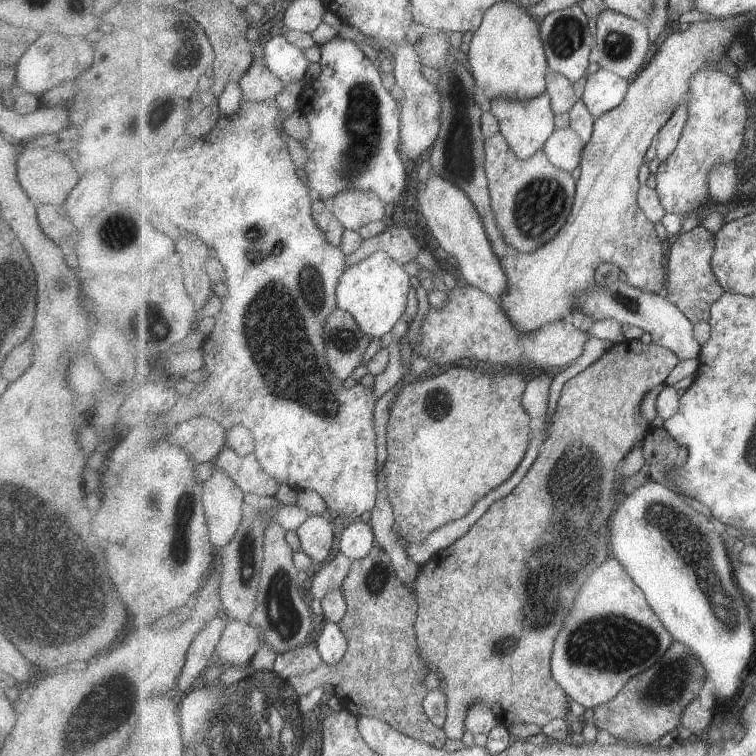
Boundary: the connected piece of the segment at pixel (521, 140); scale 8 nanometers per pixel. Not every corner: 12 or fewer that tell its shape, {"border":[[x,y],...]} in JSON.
{"border":[[549,92],[533,100],[495,98],[501,122],[517,158],[544,148],[556,131]]}

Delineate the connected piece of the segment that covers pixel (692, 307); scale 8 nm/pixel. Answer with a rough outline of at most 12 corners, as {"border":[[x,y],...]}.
{"border":[[681,232],[666,261],[666,297],[709,323],[726,293],[713,272],[715,233]]}

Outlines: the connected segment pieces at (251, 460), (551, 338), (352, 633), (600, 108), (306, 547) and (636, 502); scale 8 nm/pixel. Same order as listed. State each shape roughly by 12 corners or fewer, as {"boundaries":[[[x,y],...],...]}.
{"boundaries":[[[227,446],[215,464],[244,494],[274,497],[280,480],[265,472],[256,453]],[[455,286],[417,356],[437,366],[560,371],[591,338],[558,320],[523,334],[499,299]],[[378,545],[342,584],[349,642],[337,666],[289,677],[299,696],[329,682],[343,708],[425,722],[431,673],[415,590]],[[599,68],[582,99],[598,119],[625,100],[630,84]],[[311,515],[297,530],[313,562],[333,554],[335,526]],[[647,483],[611,550],[716,702],[743,686],[755,630],[721,534]]]}

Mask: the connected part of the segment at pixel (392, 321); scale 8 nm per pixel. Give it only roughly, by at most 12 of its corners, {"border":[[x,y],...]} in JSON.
{"border":[[387,252],[348,267],[339,309],[385,336],[407,308],[413,279]]}

